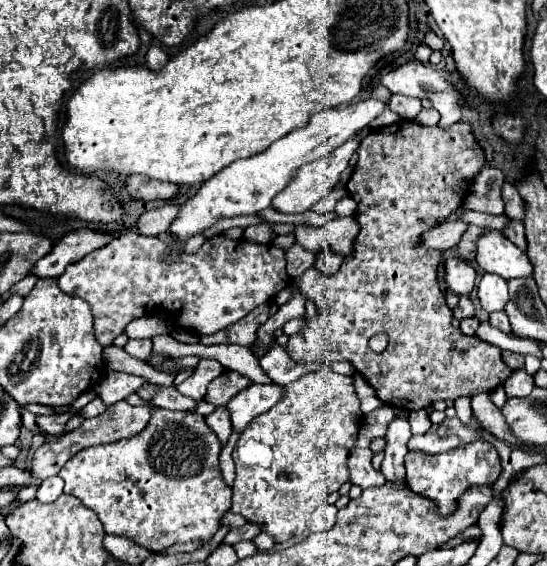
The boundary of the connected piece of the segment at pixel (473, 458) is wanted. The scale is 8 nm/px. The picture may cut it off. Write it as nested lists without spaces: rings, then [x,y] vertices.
[[[478,440],[473,446],[461,446],[459,450],[449,450],[445,454],[421,454],[409,452],[405,456],[405,470],[407,470],[407,484],[421,496],[431,498],[437,502],[441,514],[449,514],[455,508],[457,496],[475,484],[493,484],[501,476],[501,462],[499,454],[493,445]]]

